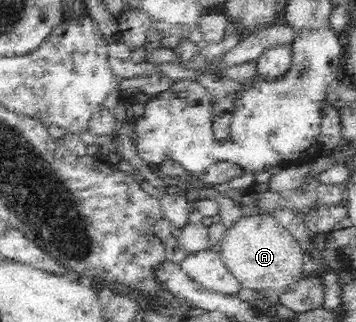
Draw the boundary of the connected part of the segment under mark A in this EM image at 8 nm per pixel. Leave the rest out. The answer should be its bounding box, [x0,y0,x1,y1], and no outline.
[217,212,306,301]

